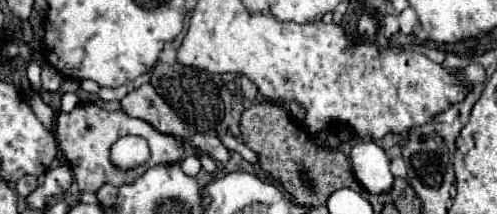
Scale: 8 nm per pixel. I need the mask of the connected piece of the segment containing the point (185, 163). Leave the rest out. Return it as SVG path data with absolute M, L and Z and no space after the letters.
M191 155L191 157L185 157L185 159L181 161L181 169L183 169L187 175L197 175L199 169L201 169L201 163L199 163L199 159L197 159L195 155Z

